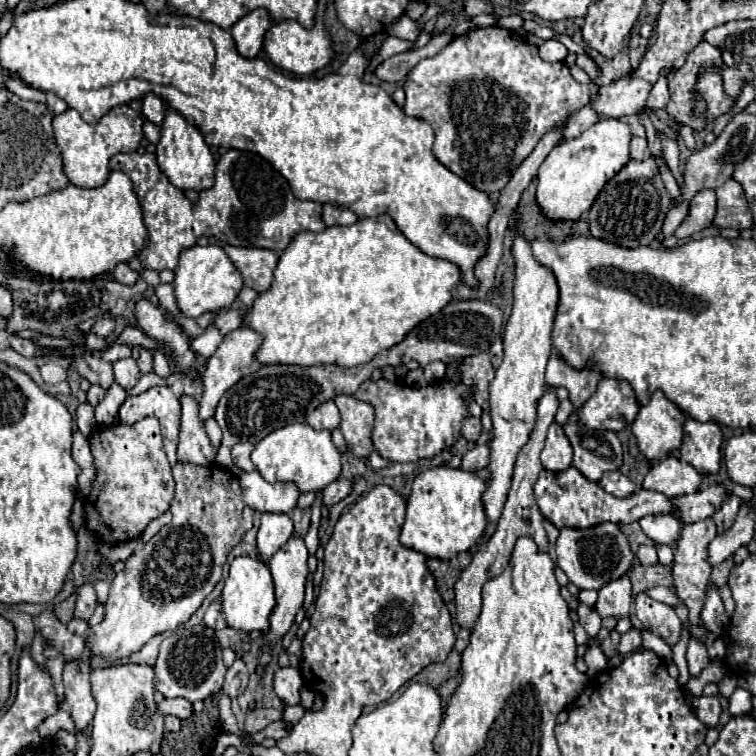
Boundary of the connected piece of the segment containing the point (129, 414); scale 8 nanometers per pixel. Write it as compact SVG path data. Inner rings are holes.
M165 385L151 387L141 395L127 397L119 409L119 419L125 425L133 425L135 421L141 421L149 415L155 415L159 419L169 463L175 465L175 461L177 461L175 447L177 447L177 435L179 435L181 405L169 387L165 387Z

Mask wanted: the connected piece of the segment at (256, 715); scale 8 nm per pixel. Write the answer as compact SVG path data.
M269 707L269 709L255 709L255 711L249 711L247 719L245 719L245 725L243 725L243 731L245 733L257 733L261 729L265 729L267 725L271 725L273 721L279 721L281 719L281 711Z

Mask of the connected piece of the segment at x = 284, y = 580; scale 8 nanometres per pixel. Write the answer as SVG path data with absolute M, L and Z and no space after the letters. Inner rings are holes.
M293 535L269 561L269 569L273 575L273 583L275 583L275 597L277 597L277 609L271 615L271 625L269 631L265 633L265 637L275 643L277 637L283 637L289 627L293 625L295 613L301 609L303 599L305 599L305 583L307 583L307 547L303 543L303 539L299 535Z

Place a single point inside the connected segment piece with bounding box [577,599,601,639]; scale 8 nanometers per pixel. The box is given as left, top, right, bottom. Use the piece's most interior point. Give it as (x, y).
(591, 621)

